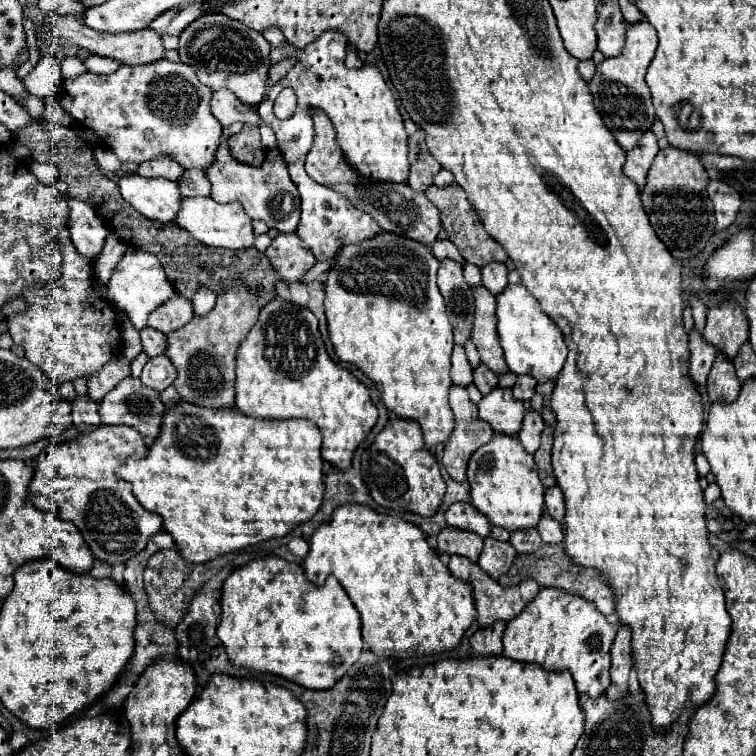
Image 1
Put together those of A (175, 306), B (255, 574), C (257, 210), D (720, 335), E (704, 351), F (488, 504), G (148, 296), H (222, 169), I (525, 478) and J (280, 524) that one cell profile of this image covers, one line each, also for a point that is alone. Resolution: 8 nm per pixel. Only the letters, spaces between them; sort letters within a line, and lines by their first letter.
A
B
C H
D
E
F I
G
J

